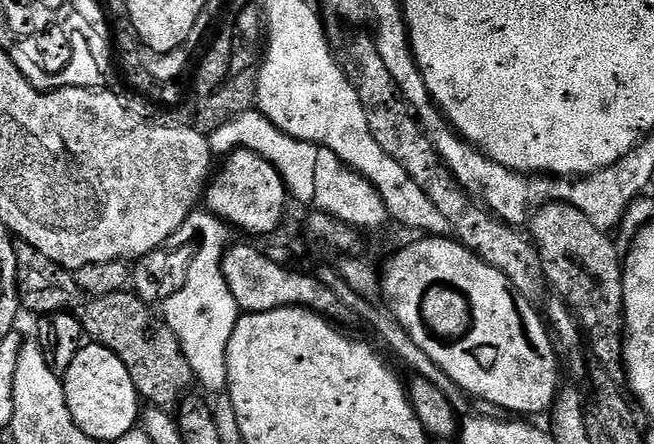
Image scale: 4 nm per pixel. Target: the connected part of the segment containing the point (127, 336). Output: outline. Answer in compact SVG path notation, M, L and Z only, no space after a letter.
M17 239L15 246L18 262L16 284L20 288L20 303L25 313L37 312L40 318L47 318L56 312L71 312L82 322L84 335L91 343L101 344L113 352L122 366L130 370L136 393L149 405L172 410L189 395L188 387L193 387L194 377L180 340L165 320L152 313L155 311L141 296L132 290L102 297L87 296L82 286L78 286L73 269L46 258L42 250L30 246L30 242L25 240Z

